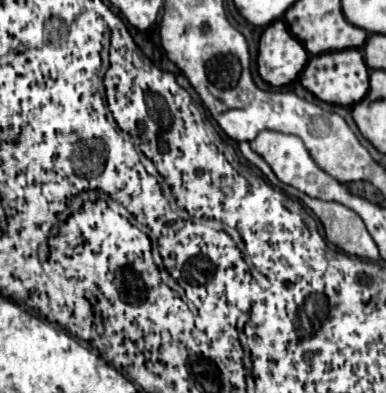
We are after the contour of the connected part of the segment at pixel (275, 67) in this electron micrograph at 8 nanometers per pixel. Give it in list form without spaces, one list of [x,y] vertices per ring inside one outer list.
[[[274,20],[258,42],[258,72],[272,86],[290,84],[308,62],[304,46],[288,32],[282,20]]]

